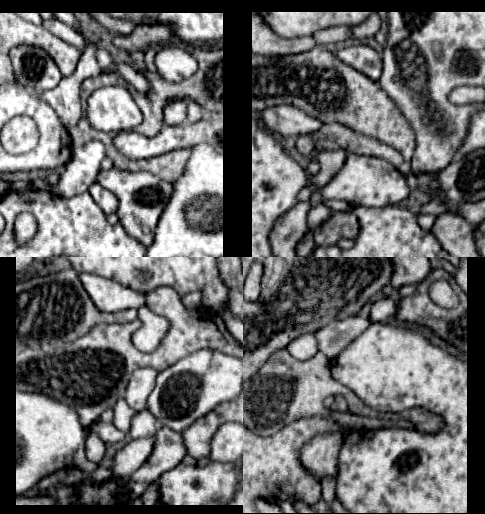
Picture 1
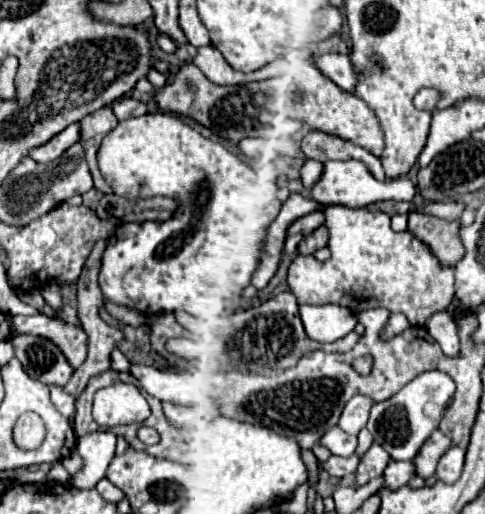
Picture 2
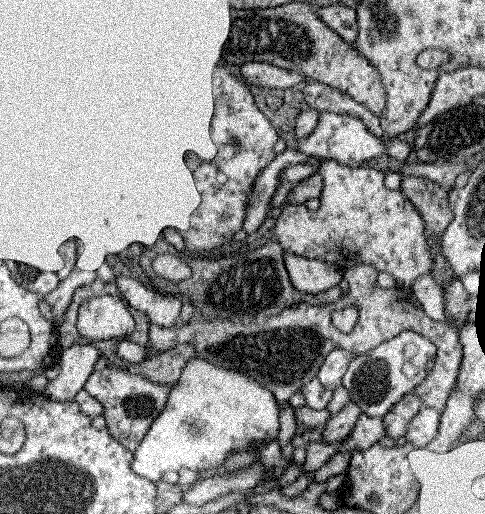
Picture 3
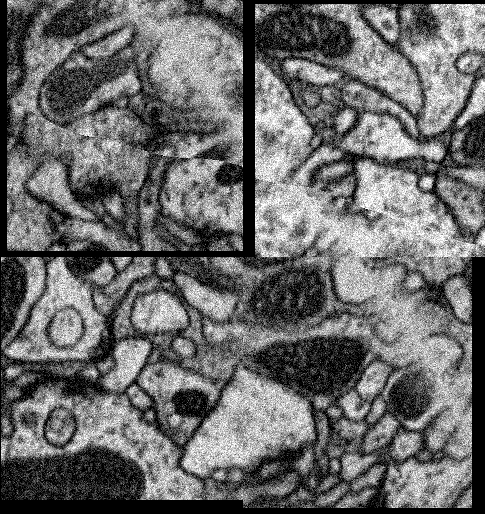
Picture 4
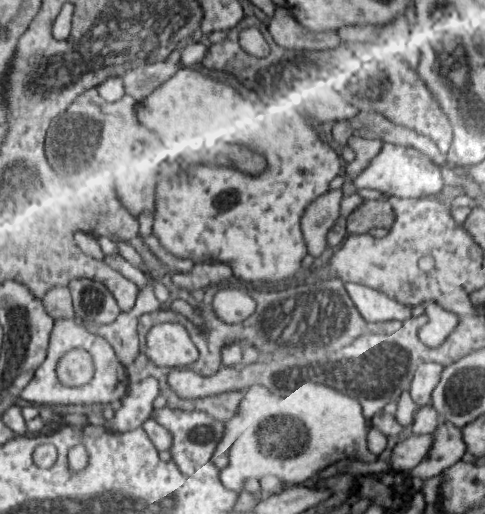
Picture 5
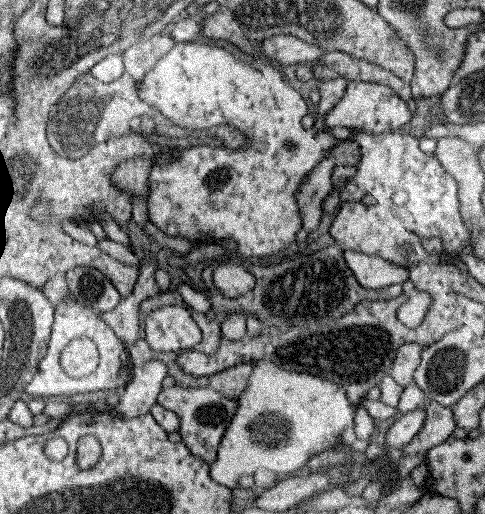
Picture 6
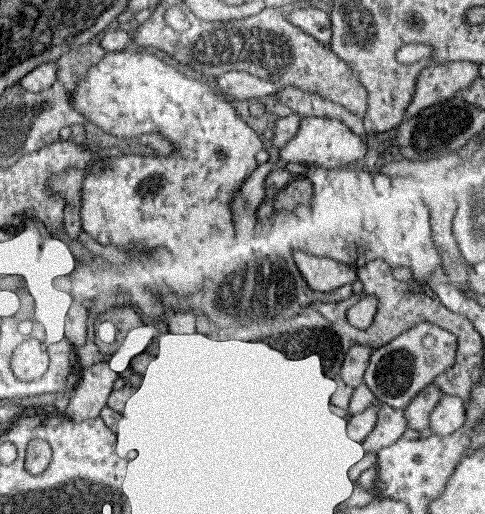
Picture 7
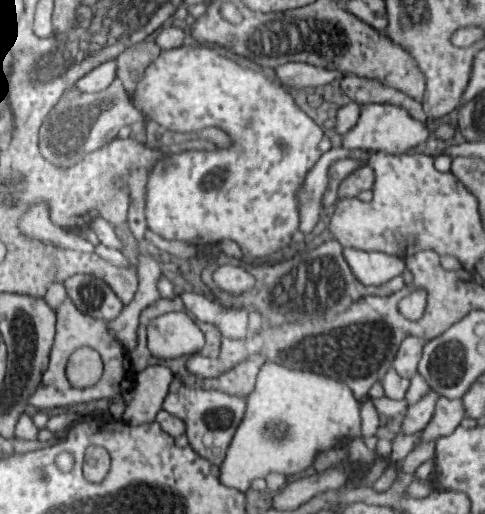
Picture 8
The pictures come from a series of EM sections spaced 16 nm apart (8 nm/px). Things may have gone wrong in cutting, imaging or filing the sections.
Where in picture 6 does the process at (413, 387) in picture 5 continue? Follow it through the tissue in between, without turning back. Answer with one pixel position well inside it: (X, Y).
(409, 356)

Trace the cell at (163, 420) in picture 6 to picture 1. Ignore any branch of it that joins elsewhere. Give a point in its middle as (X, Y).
(106, 199)

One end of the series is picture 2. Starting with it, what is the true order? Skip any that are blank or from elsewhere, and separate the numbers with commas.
2, 4, 3, 8, 7, 6, 1, 5

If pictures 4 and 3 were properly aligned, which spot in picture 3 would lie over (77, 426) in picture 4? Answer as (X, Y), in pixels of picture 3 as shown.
(28, 435)

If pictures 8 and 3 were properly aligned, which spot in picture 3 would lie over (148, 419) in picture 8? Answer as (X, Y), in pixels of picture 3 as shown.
(68, 398)

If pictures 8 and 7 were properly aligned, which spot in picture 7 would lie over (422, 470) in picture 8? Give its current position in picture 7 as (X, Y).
(363, 479)

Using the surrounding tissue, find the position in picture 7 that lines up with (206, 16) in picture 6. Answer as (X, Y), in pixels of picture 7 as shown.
(136, 25)

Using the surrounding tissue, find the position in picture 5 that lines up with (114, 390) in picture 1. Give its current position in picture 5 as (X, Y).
(398, 383)

